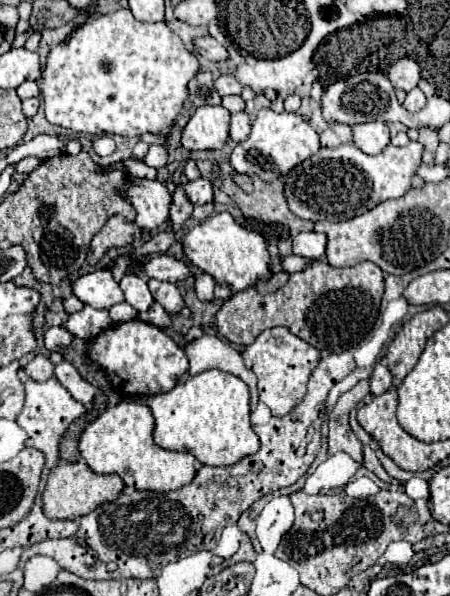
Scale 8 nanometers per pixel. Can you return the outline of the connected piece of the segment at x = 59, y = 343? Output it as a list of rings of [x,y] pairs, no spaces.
[[[57,326],[57,328],[49,328],[43,336],[43,342],[45,342],[45,348],[47,350],[55,350],[55,352],[63,352],[69,344],[71,344],[73,336],[63,328],[63,326]]]

